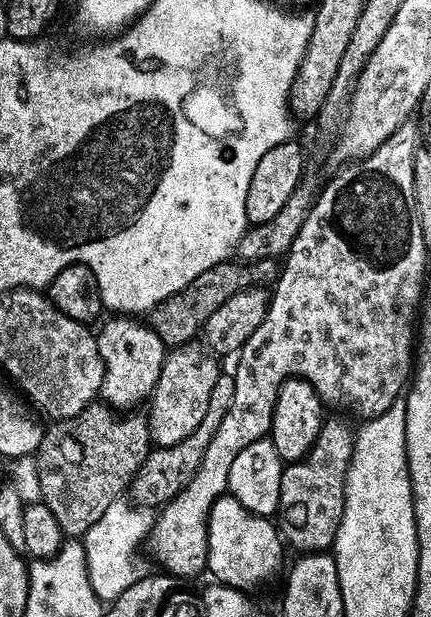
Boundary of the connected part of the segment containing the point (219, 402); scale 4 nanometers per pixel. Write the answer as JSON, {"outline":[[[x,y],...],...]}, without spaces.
{"outline":[[[221,373],[214,385],[214,393],[210,393],[210,405],[206,408],[206,417],[202,417],[198,429],[186,437],[186,441],[178,441],[178,445],[156,447],[148,452],[146,461],[138,469],[130,488],[131,502],[141,508],[157,508],[169,501],[180,491],[184,490],[202,459],[206,457],[206,447],[218,433],[218,425],[222,425],[222,417],[226,417],[226,409],[230,409],[230,401],[234,401],[234,374]]]}

